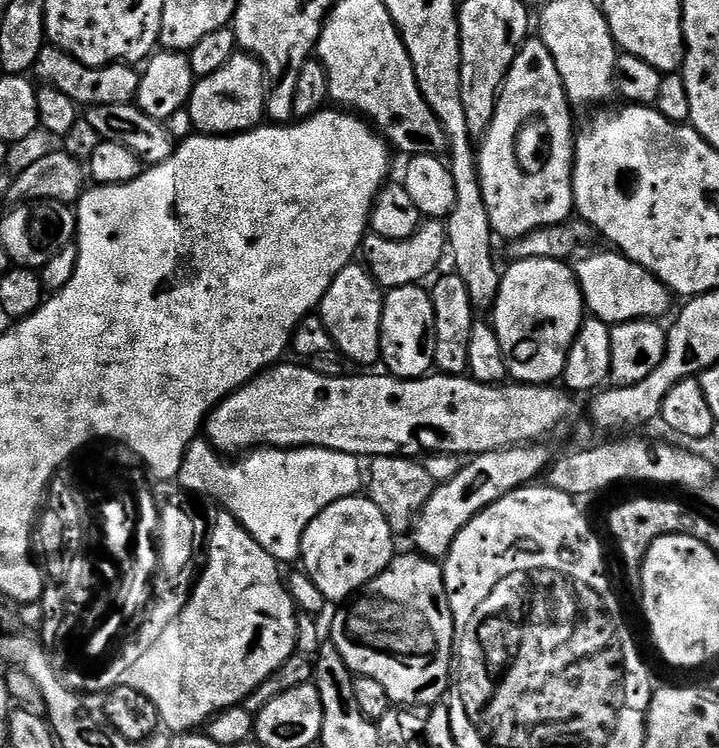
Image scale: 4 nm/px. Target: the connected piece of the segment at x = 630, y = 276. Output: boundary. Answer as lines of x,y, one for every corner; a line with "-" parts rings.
615,250
607,251
600,252
597,256
584,254
575,261
576,280
580,284
580,293
584,296
587,311
609,326
666,315
668,307
674,301
673,293
668,291
668,287
653,272
647,272
628,257
621,256

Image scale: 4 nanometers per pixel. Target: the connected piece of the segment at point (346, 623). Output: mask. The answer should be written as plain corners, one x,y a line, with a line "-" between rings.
400,554
393,555
392,561
386,566
386,570
382,570
382,574
378,574
378,578
374,578
368,583
368,585
362,589
362,591
349,603
347,606
349,608
344,608
340,613
337,614
336,617
332,620
332,636
330,636
330,643
336,647
338,650
338,654
342,654
342,658
346,662
346,666
351,670
353,674
356,676
365,676
366,678
374,678
374,682
380,683
382,687
386,690
386,694
388,695
389,701
393,705
403,706
403,705
425,705
425,706
436,706
441,703
449,695
450,692
450,681
454,676
454,645
456,642
456,623
454,622
454,618
452,617
452,607
450,606
450,602
448,601
448,591
446,590
446,586
444,585
444,570
443,567
435,559
429,558
427,556
422,556
419,554
411,554
412,556
400,556

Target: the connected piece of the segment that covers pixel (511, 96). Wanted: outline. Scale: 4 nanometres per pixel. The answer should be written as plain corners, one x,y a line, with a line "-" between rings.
529,38
525,40
523,46
520,47
518,54
514,58
510,70
506,74
504,85
500,88
500,97
498,98
498,106
494,114
494,122
490,126
490,130
482,137
481,144
484,145
479,145
478,148
480,185
482,186
482,198
486,198
486,214
490,214
490,226
492,227
493,233
495,233
499,239
501,236
504,242
521,240
523,236
539,228
549,228
554,224
565,223
565,221
573,215
574,194
572,193
572,167
576,161
576,136
574,135
574,128
572,132
572,111
574,111
574,108
564,89
562,74
558,74
558,66
554,62
550,50
546,47
543,40
539,38

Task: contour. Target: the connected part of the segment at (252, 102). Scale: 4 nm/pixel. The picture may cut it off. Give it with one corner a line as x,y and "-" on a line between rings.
237,51
222,70
214,70
214,74
199,77
193,83
187,106
193,129
206,136
235,136
237,132
261,127
266,116
265,91
263,64
247,52

